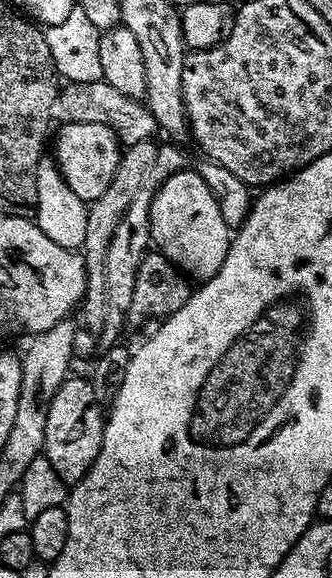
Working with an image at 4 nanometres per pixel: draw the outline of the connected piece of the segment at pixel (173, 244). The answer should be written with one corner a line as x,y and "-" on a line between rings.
178,170
156,190
151,206
150,239
154,247
175,263
180,272
192,281
202,282
213,278
229,254
233,235
225,226
213,190
205,186
198,171

